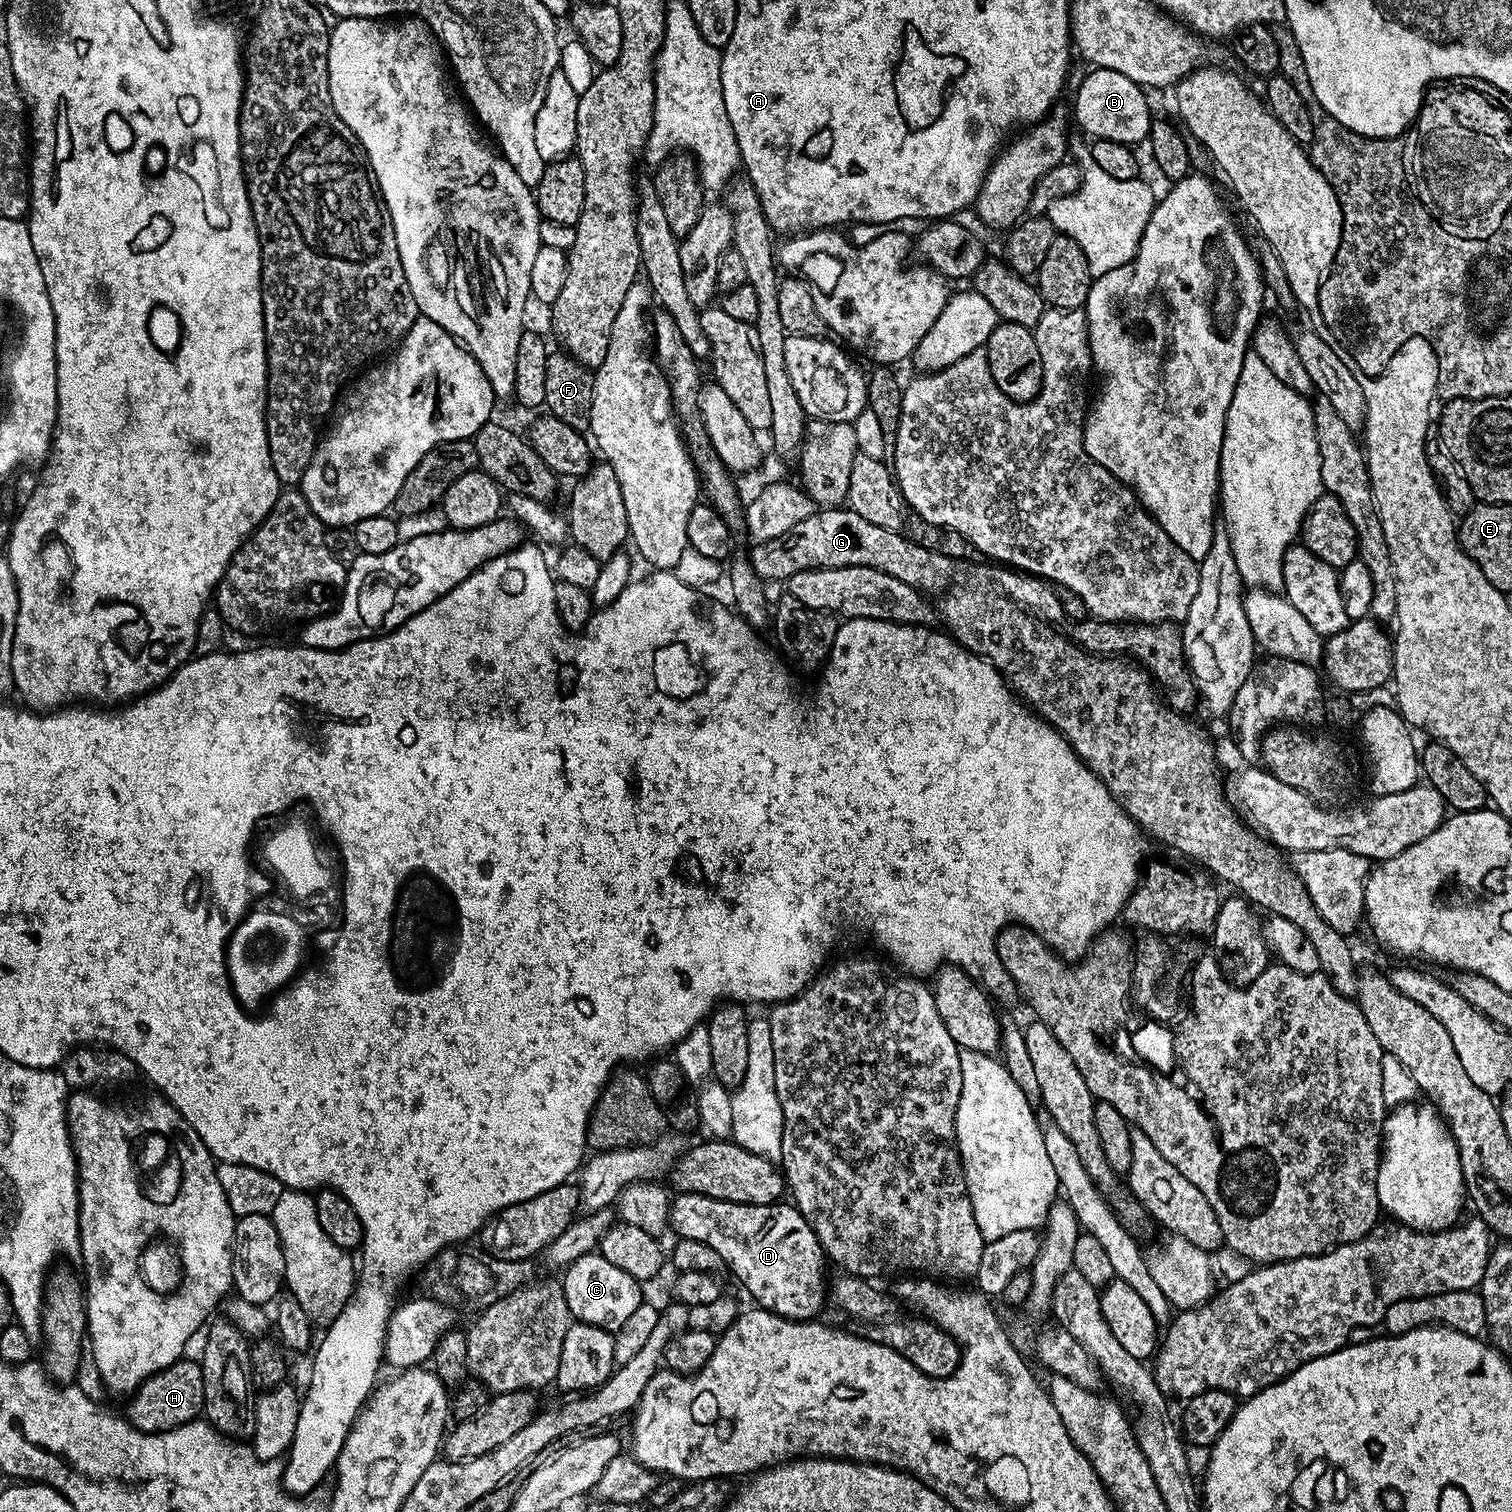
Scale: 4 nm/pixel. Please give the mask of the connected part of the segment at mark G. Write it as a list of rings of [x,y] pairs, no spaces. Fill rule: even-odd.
[[[847,506],[820,508],[813,510],[802,522],[790,526],[786,534],[770,538],[761,544],[753,543],[749,560],[754,572],[761,580],[786,582],[794,574],[810,572],[814,569],[853,568],[866,566],[882,570],[898,581],[906,582],[921,591],[945,591],[952,580],[961,572],[961,564],[952,557],[935,552],[924,544],[915,544],[903,536],[903,531],[883,528],[874,522],[866,522],[862,514],[853,512]]]

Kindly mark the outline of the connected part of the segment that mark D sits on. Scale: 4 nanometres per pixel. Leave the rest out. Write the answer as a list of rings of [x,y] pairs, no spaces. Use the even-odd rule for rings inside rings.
[[[681,1192],[672,1200],[672,1215],[670,1217],[670,1228],[677,1237],[685,1240],[693,1240],[694,1242],[706,1242],[706,1246],[720,1255],[723,1267],[729,1268],[736,1275],[736,1280],[740,1284],[744,1284],[744,1288],[753,1296],[755,1303],[759,1307],[764,1308],[767,1312],[774,1312],[777,1316],[786,1320],[810,1320],[819,1317],[820,1307],[826,1302],[826,1282],[824,1286],[824,1264],[826,1265],[826,1253],[820,1239],[816,1236],[814,1230],[810,1226],[810,1222],[806,1222],[804,1215],[788,1202],[777,1202],[774,1204],[739,1204],[738,1202],[726,1202],[718,1198],[710,1198],[702,1194],[694,1194],[693,1192]]]

